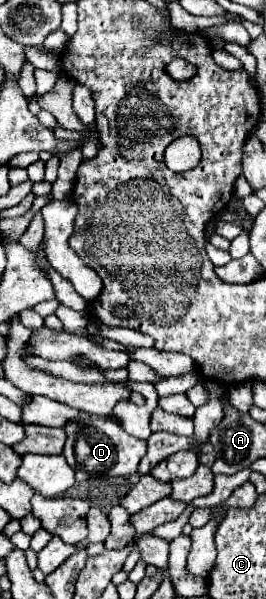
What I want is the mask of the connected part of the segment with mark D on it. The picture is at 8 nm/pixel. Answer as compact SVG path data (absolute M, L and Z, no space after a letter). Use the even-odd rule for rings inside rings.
M81 411L81 415L77 419L67 421L63 429L67 433L63 455L67 463L73 467L77 481L85 481L89 477L131 475L137 471L143 453L147 453L147 443L143 439L125 433L123 427L115 423L111 417L101 417L101 415Z

